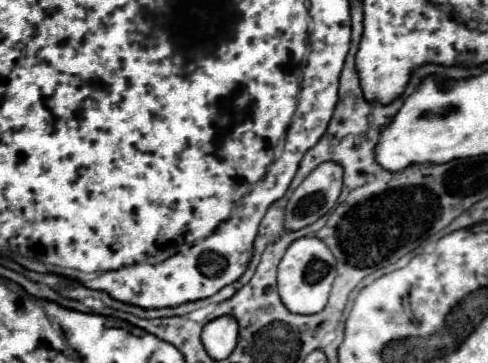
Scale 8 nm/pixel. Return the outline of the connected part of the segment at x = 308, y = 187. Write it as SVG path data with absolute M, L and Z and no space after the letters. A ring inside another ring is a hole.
M321 163L293 191L285 207L285 229L297 231L323 217L337 201L343 187L343 169L337 163Z

